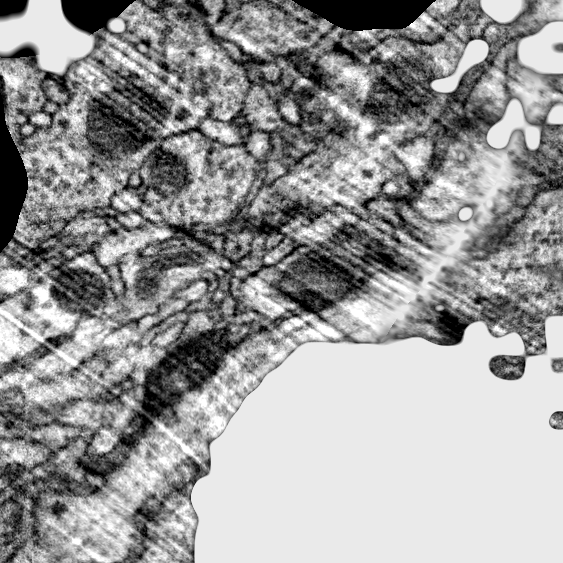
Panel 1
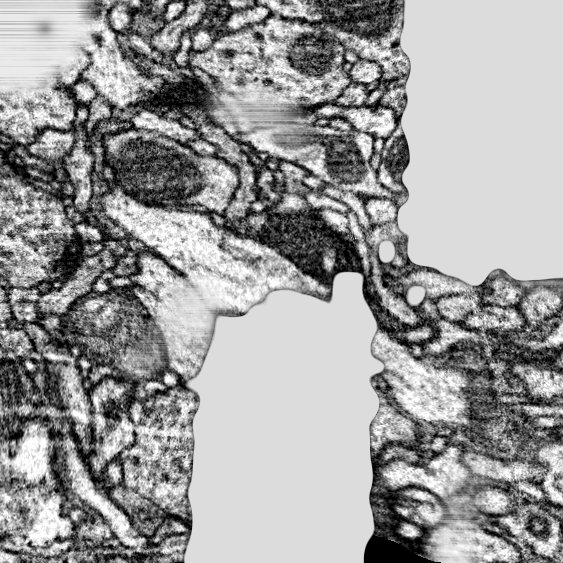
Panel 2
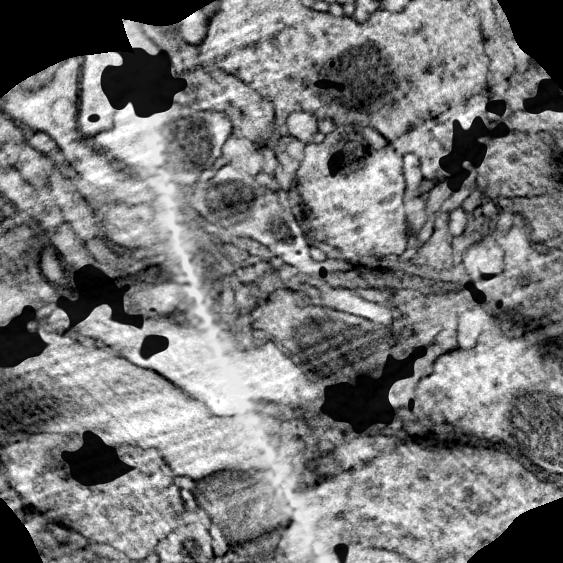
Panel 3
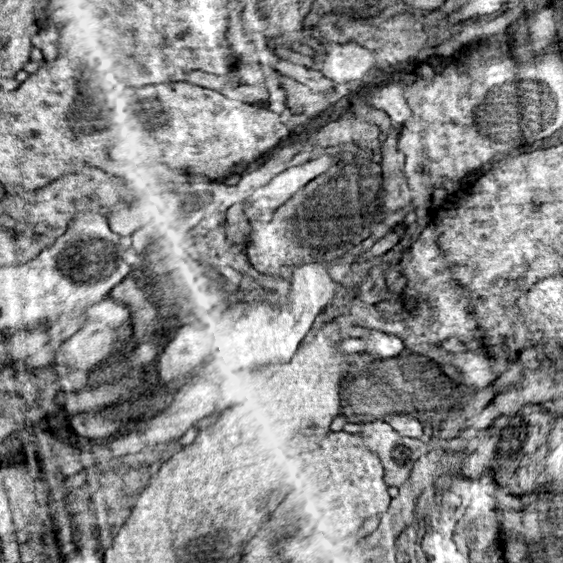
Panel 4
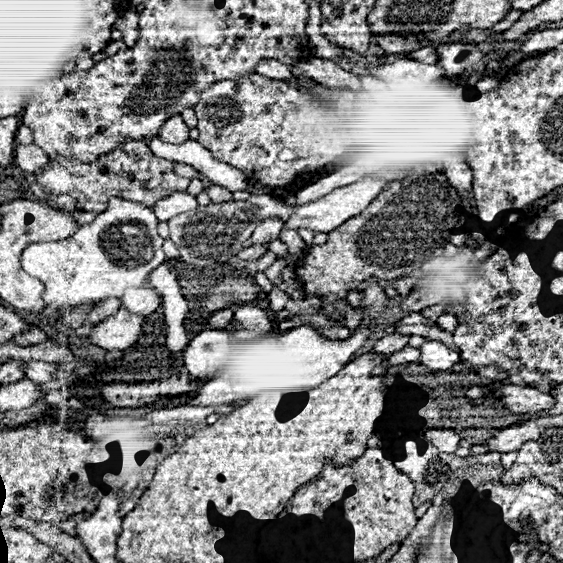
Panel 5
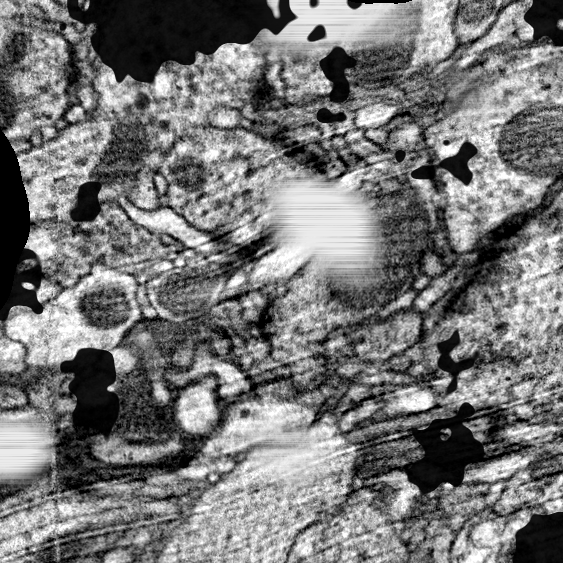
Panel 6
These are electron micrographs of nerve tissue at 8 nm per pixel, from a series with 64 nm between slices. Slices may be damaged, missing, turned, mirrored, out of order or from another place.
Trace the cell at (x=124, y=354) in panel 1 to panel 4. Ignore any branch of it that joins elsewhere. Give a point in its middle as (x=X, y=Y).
(x=91, y=345)

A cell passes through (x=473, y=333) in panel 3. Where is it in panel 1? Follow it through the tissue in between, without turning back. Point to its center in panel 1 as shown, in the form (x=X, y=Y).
(x=417, y=155)

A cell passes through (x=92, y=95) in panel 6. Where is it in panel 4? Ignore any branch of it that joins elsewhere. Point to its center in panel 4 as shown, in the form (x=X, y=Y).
(x=46, y=42)

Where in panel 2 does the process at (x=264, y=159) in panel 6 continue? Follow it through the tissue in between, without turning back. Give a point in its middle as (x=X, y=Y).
(x=285, y=69)

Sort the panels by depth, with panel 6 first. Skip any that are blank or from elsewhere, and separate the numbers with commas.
6, 5, 4, 3, 2, 1

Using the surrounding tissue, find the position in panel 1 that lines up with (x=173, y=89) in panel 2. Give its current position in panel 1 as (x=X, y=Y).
(x=293, y=197)

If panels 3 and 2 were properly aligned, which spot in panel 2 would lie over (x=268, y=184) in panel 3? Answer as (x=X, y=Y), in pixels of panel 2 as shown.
(x=337, y=127)

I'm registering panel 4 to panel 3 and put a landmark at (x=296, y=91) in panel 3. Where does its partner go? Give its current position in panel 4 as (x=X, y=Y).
(x=90, y=143)

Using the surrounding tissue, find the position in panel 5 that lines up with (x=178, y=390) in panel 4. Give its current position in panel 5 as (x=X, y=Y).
(x=200, y=379)

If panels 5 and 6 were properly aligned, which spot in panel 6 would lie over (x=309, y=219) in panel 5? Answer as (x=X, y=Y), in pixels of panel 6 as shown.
(x=274, y=267)

